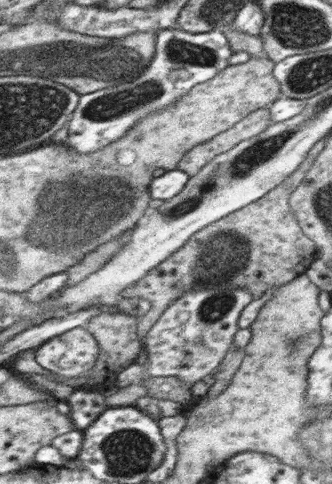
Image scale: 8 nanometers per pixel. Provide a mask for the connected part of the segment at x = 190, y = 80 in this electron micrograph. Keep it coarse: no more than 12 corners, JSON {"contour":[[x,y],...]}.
{"contour":[[162,29],[146,73],[82,95],[68,147],[100,153],[228,67],[228,35]]}

